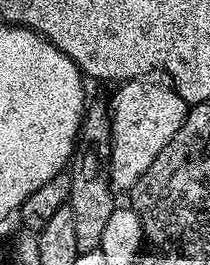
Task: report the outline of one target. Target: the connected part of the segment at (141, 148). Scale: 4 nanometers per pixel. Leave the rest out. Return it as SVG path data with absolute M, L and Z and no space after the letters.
M143 77L134 78L130 82L117 85L115 87L116 95L110 101L110 117L112 120L112 152L108 156L108 176L112 180L112 185L117 191L124 190L124 192L131 191L132 185L139 180L142 172L146 172L146 168L150 168L150 164L154 164L154 160L158 156L158 152L162 152L162 148L166 148L166 144L170 144L170 140L174 136L174 132L178 132L178 128L184 123L184 118L188 115L190 109L189 103L185 102L184 98L177 90L172 89L171 85L160 82L148 82L152 80L145 80Z

